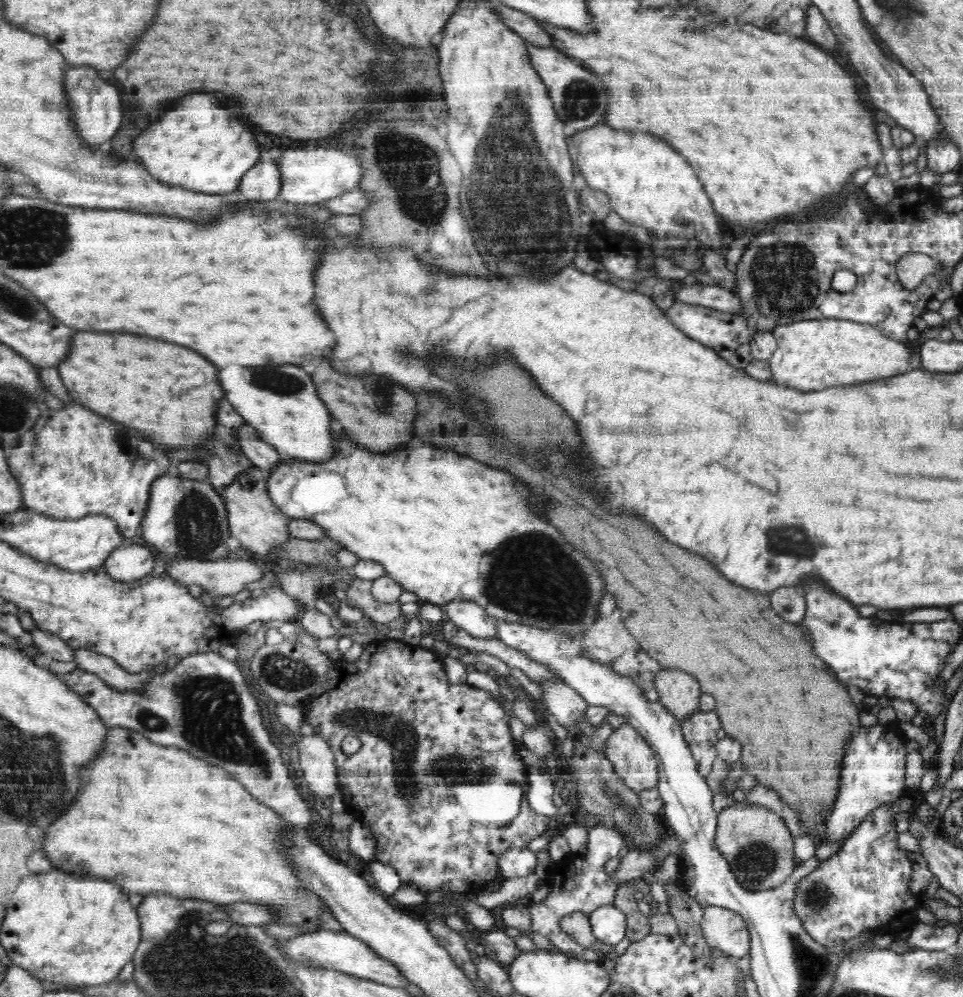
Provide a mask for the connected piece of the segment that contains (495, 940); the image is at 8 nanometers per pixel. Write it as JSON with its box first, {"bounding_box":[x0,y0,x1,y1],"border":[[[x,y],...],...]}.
{"bounding_box":[459,926,522,967],"border":[[[468,926],[465,931],[460,931],[459,933],[465,943],[470,940],[471,936],[477,944],[485,946],[486,954],[497,960],[504,967],[508,966],[522,952],[516,947],[514,938],[508,937],[505,931],[496,928],[480,932]]]}

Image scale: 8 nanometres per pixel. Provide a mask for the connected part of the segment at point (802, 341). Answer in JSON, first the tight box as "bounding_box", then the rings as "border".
{"bounding_box":[769,318,910,392],"border":[[[826,318],[820,320],[800,320],[794,324],[780,324],[773,330],[777,348],[769,359],[772,381],[788,388],[800,388],[802,392],[816,388],[830,388],[838,384],[860,384],[868,380],[890,378],[900,372],[908,372],[910,347],[902,341],[884,336],[879,329],[866,323],[846,319]]]}

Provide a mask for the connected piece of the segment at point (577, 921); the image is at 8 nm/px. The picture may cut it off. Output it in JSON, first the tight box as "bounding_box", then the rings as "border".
{"bounding_box":[560,912,615,956],"border":[[[572,912],[560,920],[561,931],[570,935],[578,945],[602,951],[606,956],[614,955],[615,945],[606,944],[594,936],[589,915],[584,912]]]}

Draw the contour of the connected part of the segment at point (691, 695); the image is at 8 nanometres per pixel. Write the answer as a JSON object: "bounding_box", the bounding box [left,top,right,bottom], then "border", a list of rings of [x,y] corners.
{"bounding_box":[655,668,702,721],"border":[[[664,668],[656,676],[655,687],[660,698],[659,704],[668,708],[680,721],[686,721],[699,709],[702,697],[701,686],[688,672]]]}

